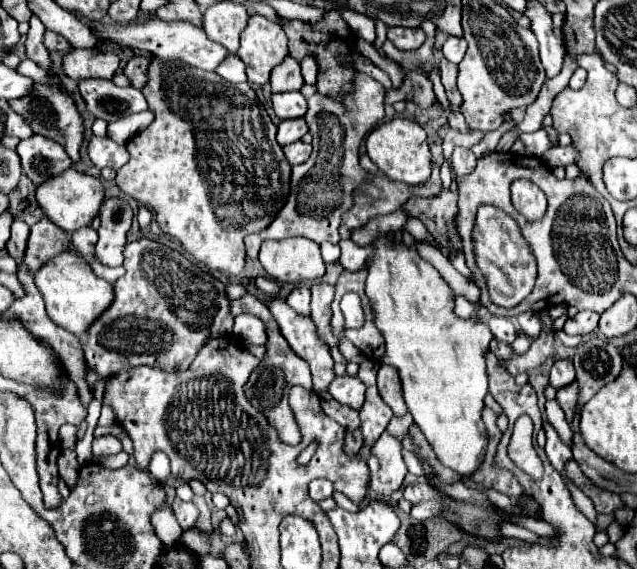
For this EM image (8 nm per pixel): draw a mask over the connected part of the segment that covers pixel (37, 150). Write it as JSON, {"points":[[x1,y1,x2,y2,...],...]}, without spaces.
{"points":[[30,136,26,140,20,140,16,152,22,160,22,172,36,186,64,172,72,164,72,160,68,158,68,154,58,142,42,136]]}

